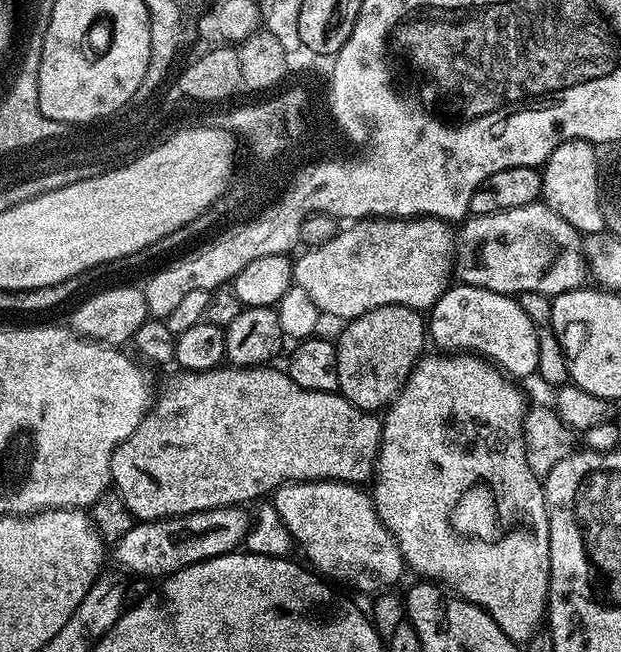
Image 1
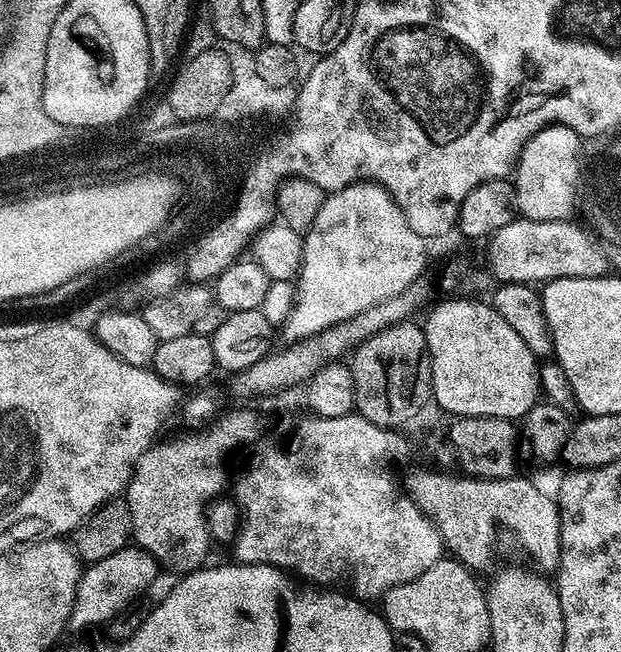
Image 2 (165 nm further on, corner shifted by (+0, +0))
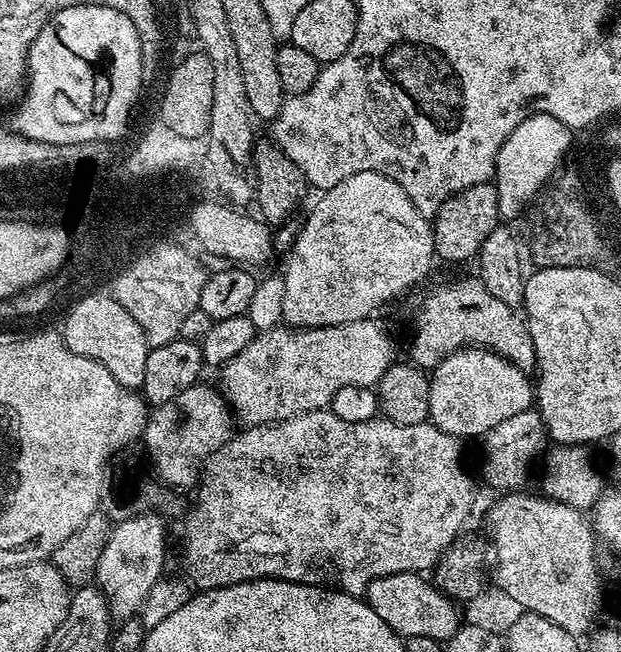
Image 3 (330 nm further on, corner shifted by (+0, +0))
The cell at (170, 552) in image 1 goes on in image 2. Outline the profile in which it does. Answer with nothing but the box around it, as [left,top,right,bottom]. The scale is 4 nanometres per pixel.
[68,546,162,630]

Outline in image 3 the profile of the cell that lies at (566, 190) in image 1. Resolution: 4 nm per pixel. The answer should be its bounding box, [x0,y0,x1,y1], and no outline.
[494,112,568,217]

